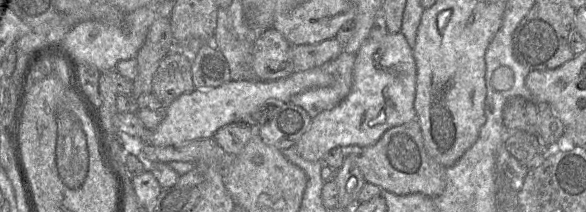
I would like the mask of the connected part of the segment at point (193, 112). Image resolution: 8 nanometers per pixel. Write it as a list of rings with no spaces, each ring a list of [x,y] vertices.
[[[326,64],[277,80],[233,81],[208,89],[194,89],[165,106],[166,114],[162,122],[147,135],[146,143],[153,146],[170,146],[188,141],[212,138],[225,125],[241,122],[246,116],[253,116],[263,105],[288,103],[294,95],[312,88],[328,87],[334,76],[327,72]]]

